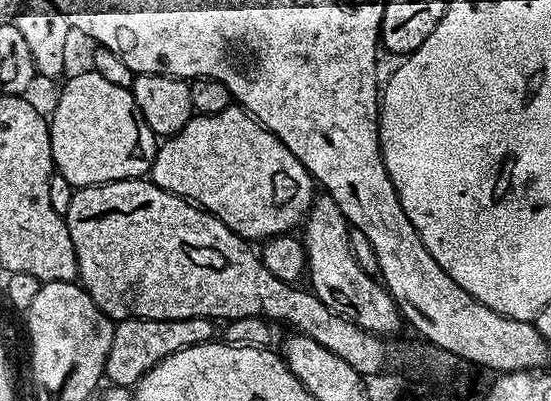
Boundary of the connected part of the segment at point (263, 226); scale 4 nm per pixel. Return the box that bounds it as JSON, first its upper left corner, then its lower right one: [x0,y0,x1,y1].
[148,107,316,239]

